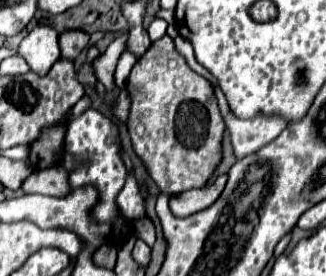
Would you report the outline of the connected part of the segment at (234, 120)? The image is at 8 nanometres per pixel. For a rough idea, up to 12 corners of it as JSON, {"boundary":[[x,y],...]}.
{"boundary":[[216,91],[236,159],[256,153],[286,129],[280,117],[236,117]]}

